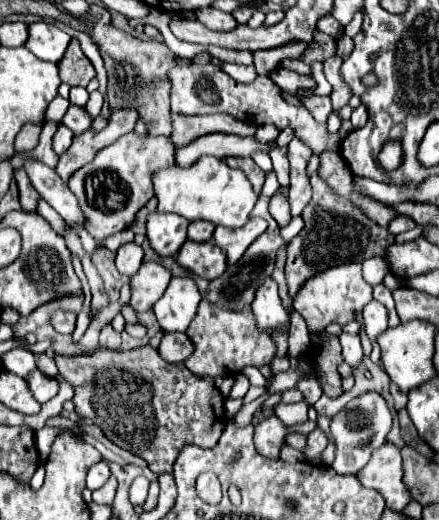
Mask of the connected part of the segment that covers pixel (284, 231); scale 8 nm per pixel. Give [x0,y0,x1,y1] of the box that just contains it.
[280,216,302,242]

